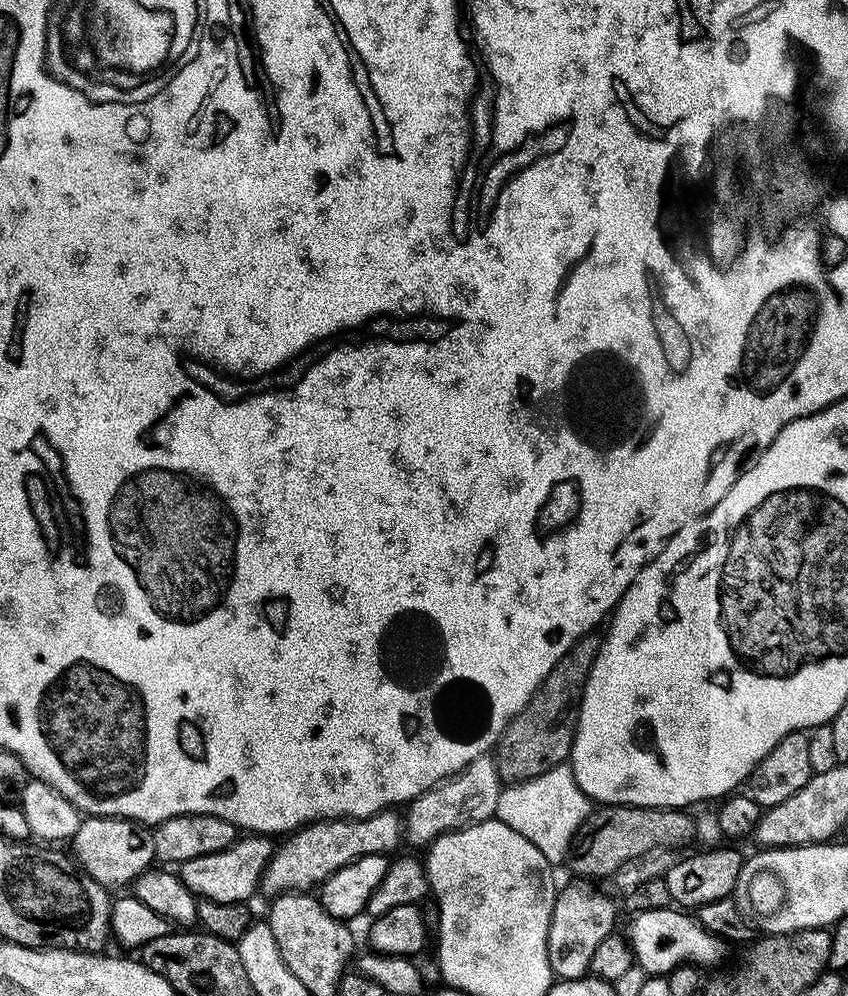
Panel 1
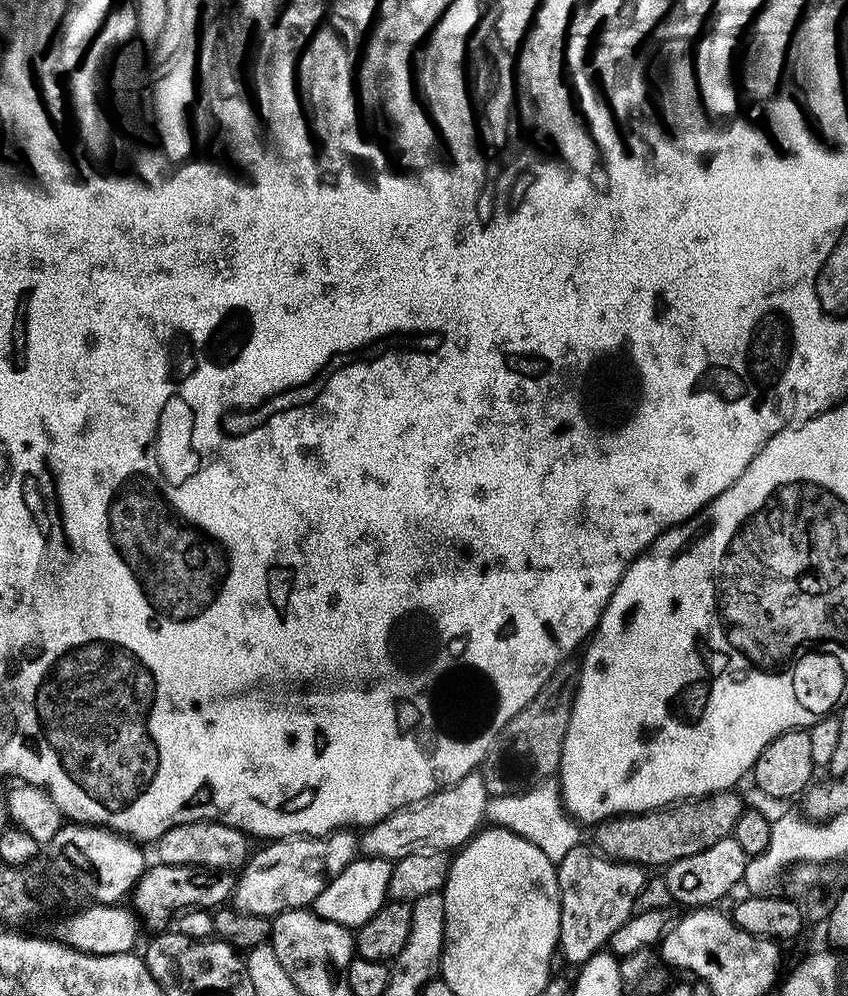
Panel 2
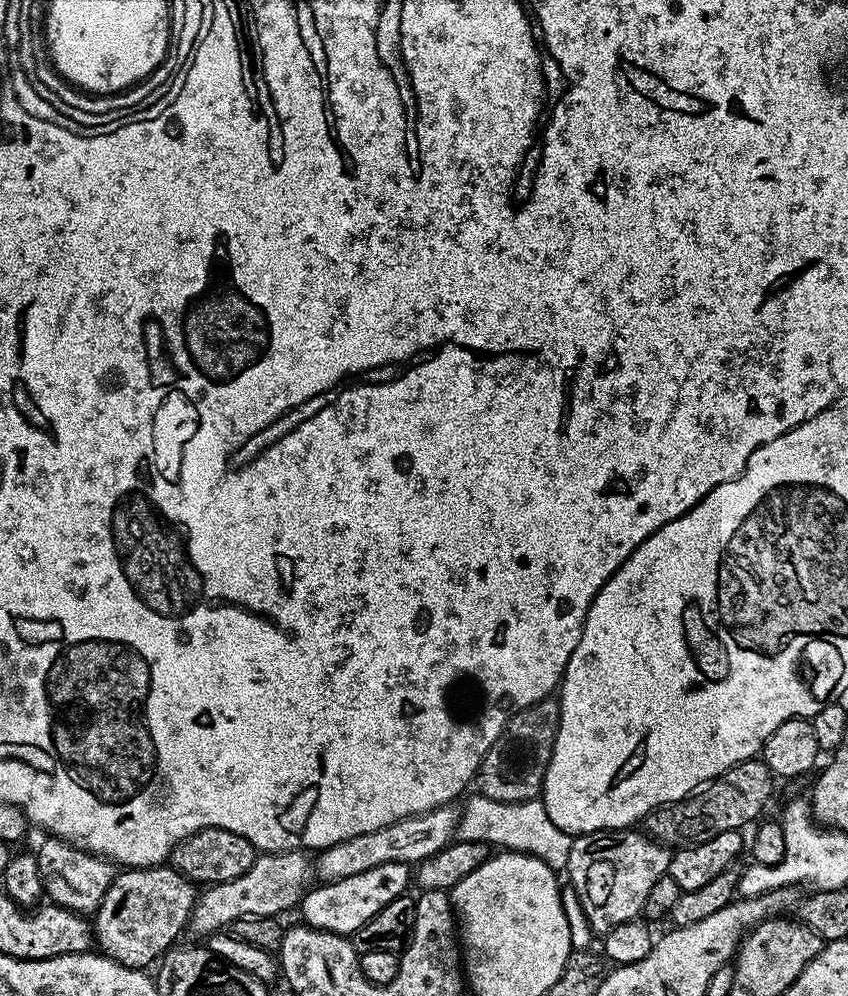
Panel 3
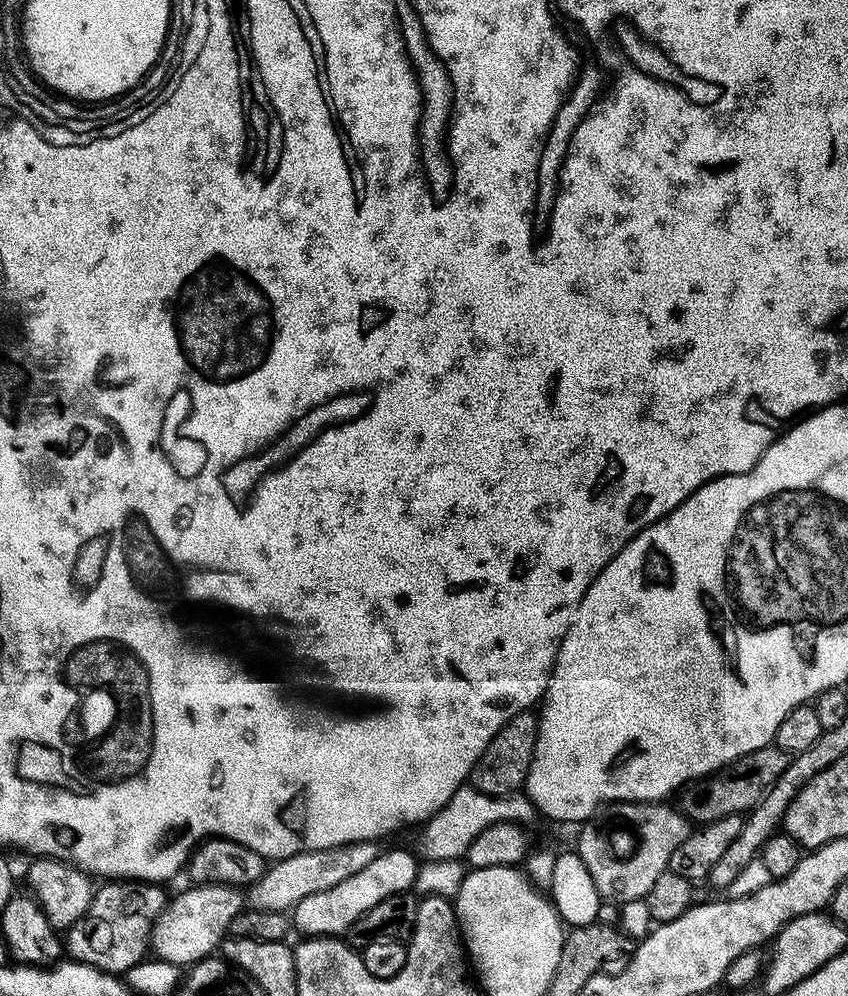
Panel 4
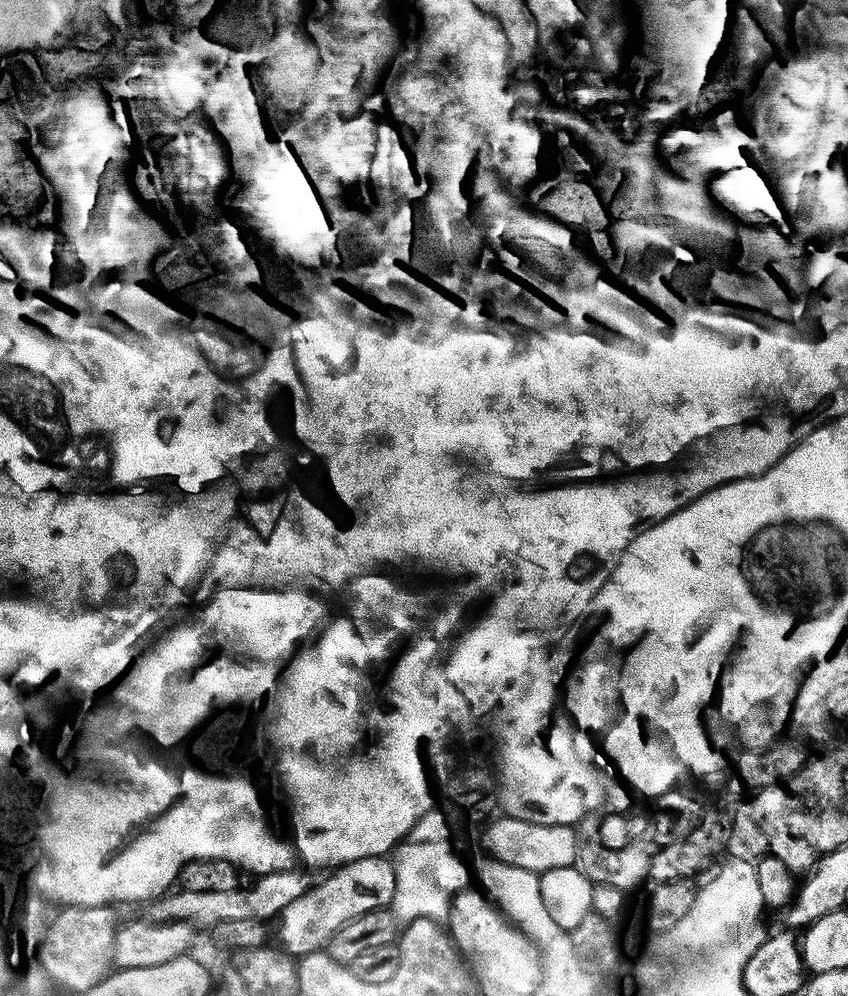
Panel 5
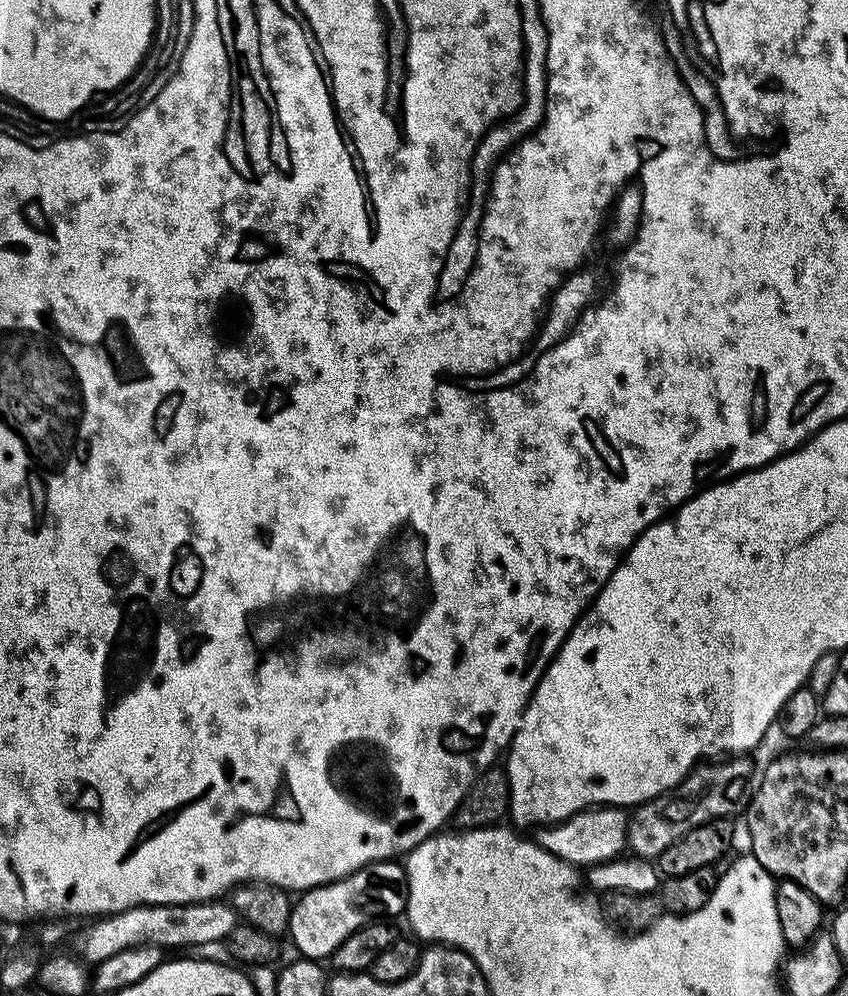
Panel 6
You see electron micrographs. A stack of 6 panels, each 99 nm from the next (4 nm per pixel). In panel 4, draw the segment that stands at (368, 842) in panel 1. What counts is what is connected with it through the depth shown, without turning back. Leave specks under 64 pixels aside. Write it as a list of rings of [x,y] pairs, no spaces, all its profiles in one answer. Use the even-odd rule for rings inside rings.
[[[224,884],[193,885],[174,897],[155,921],[150,936],[151,949],[161,960],[181,968],[189,967],[213,955],[227,937],[233,918],[245,907],[245,897],[237,887]]]

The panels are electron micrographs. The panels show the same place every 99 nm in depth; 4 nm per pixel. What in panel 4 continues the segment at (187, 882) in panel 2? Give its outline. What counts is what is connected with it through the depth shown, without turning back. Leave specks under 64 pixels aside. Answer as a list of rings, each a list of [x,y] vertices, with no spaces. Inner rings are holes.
[[[112,880],[103,884],[106,885],[93,893],[87,911],[67,929],[66,948],[75,963],[90,965],[101,972],[122,976],[147,957],[152,927],[166,907],[168,895],[166,896],[161,889],[161,885],[154,882]]]

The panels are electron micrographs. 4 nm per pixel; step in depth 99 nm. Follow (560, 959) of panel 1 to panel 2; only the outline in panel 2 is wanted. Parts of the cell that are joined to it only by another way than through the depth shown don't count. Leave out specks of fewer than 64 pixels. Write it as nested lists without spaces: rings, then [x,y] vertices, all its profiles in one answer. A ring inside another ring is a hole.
[[[578,846],[558,862],[560,887],[559,955],[574,966],[586,963],[607,945],[608,939],[634,914],[636,899],[644,888],[645,869],[639,864],[610,860],[591,847]],[[592,851],[592,852],[591,852]],[[633,907],[633,908],[632,908]]]

